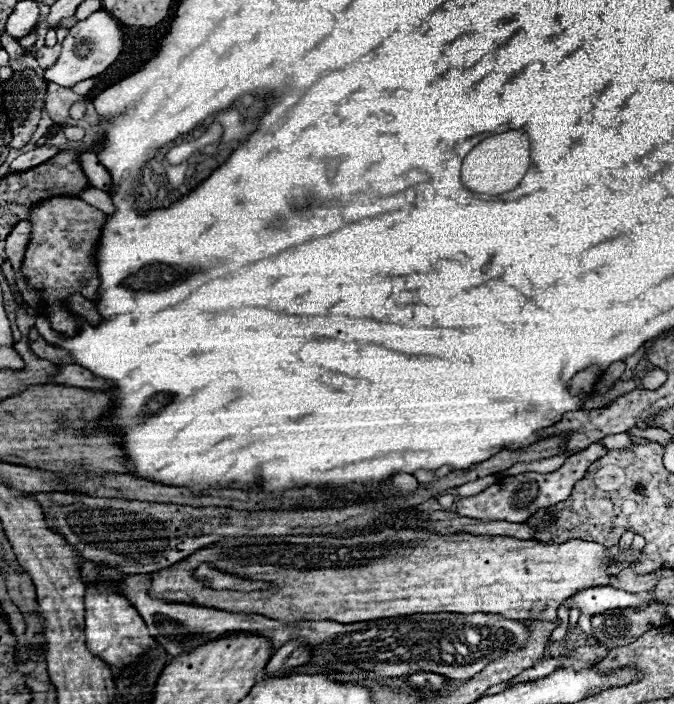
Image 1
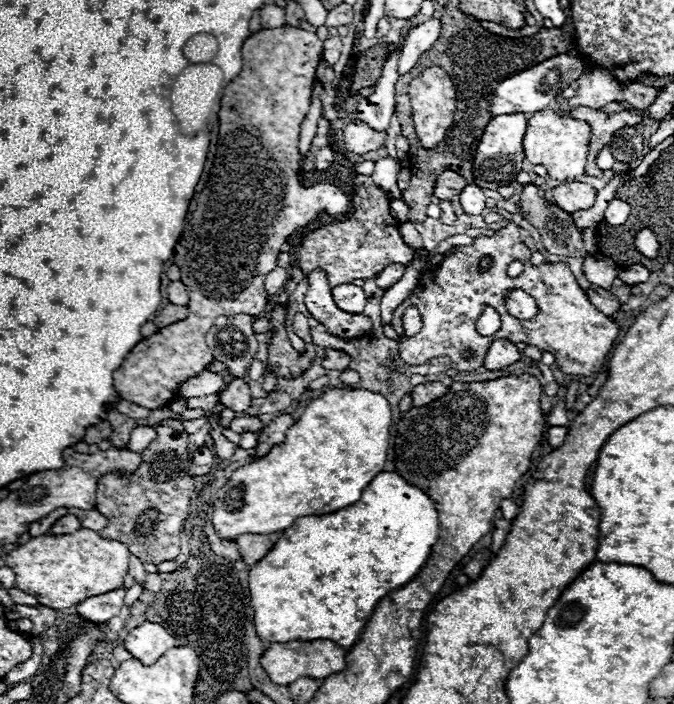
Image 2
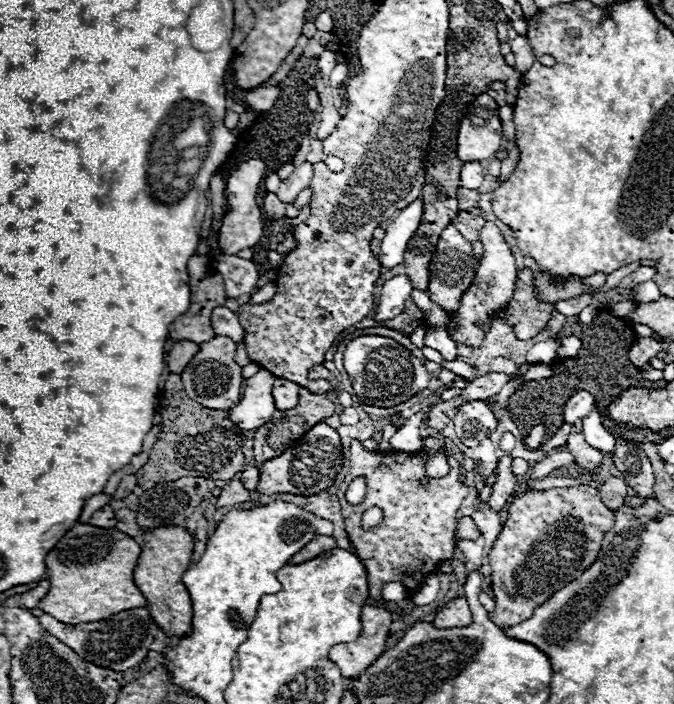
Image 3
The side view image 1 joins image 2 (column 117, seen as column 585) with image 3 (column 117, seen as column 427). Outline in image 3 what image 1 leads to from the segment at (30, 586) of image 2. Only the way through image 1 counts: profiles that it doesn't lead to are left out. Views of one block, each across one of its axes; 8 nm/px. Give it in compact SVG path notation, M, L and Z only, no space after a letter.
M78 522L72 530L68 530L68 534L64 534L64 538L60 538L54 550L48 552L46 572L52 588L38 602L38 608L64 624L80 624L146 606L146 598L132 578L140 552L140 544L116 528L98 528Z

